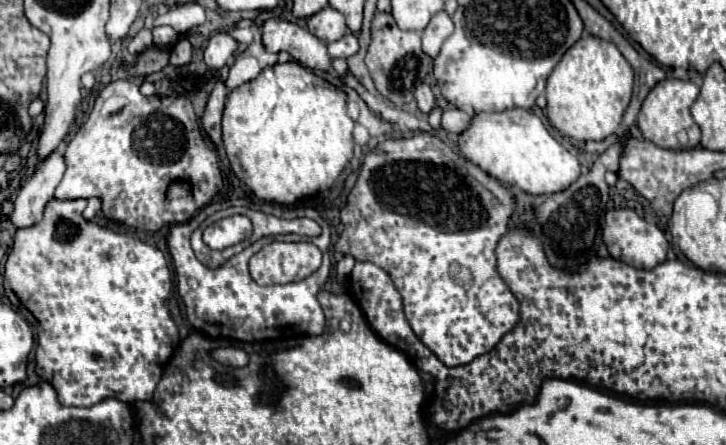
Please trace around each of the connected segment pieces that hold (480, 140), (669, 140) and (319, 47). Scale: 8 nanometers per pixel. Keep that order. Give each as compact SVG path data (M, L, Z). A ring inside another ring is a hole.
M513 108L505 112L479 112L457 142L461 154L483 172L503 184L517 186L529 194L555 194L567 190L581 174L577 156L567 152L543 126L541 118L529 110Z
M665 78L663 82L657 82L651 92L647 94L639 114L637 114L637 126L645 140L651 140L659 148L669 150L687 150L691 146L699 144L699 126L691 118L691 104L697 100L699 88L691 80L677 80L677 78Z
M269 18L261 24L261 34L267 52L289 52L291 58L313 70L327 70L331 66L327 44L299 24Z

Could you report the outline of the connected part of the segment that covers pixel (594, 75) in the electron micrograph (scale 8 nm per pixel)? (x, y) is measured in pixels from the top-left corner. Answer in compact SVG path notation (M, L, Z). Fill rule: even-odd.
M581 36L547 78L547 118L573 140L603 140L617 134L623 112L633 92L633 70L613 42L597 36Z

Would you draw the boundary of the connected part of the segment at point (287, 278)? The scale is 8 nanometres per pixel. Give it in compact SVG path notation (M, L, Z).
M271 242L249 260L257 284L285 284L307 278L319 268L321 250L311 242Z

